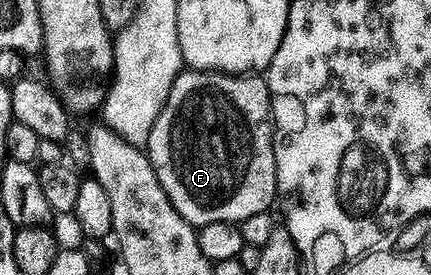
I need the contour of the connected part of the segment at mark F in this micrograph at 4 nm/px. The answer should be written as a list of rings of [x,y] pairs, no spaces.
[[[184,69],[179,72],[177,78],[173,81],[173,89],[169,89],[169,97],[165,101],[165,105],[161,109],[161,113],[157,117],[157,121],[153,125],[153,133],[149,133],[149,141],[145,148],[147,155],[151,159],[153,169],[157,173],[157,181],[161,181],[161,189],[165,189],[165,193],[169,197],[169,201],[173,205],[173,209],[177,209],[177,213],[185,221],[189,221],[192,227],[198,229],[209,225],[209,221],[225,221],[226,223],[242,224],[243,219],[251,219],[254,215],[259,215],[271,202],[276,202],[277,188],[275,185],[275,144],[273,142],[273,120],[271,118],[271,91],[267,88],[267,80],[262,74],[248,73],[246,75],[224,75],[222,71],[197,71],[194,69]]]

